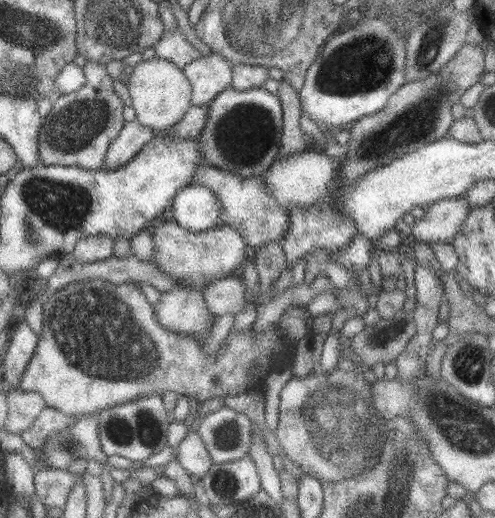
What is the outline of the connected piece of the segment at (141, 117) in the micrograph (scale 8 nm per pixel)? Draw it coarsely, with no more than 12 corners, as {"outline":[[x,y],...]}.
{"outline":[[169,61],[127,69],[134,122],[164,134],[190,107],[191,88]]}

